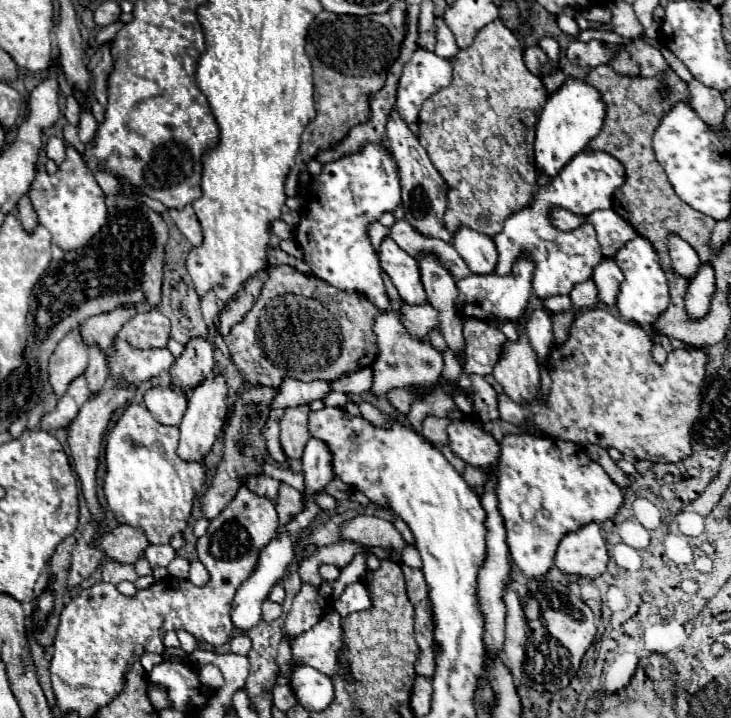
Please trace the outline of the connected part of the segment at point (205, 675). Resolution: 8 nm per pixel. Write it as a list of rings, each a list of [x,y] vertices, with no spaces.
[[[204,664],[198,668],[198,680],[206,686],[206,688],[212,688],[212,690],[218,690],[222,684],[224,684],[224,676],[222,672],[214,666],[214,664]]]

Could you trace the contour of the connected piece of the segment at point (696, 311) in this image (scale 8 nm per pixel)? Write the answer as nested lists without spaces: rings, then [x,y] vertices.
[[[702,266],[692,278],[686,292],[686,310],[692,318],[700,318],[708,312],[710,296],[714,294],[714,270],[712,266]]]

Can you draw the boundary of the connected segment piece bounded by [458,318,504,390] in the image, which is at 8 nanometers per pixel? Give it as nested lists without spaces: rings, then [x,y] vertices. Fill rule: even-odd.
[[[464,320],[464,342],[466,342],[466,360],[464,370],[458,378],[460,388],[470,390],[470,374],[492,374],[496,358],[500,354],[500,342],[504,334],[482,320]]]

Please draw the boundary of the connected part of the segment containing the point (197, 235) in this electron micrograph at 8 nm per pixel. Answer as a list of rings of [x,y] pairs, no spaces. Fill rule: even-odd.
[[[184,206],[180,210],[170,210],[170,216],[172,216],[174,224],[180,228],[180,232],[188,238],[188,242],[192,246],[200,246],[202,230],[200,230],[200,222],[196,222],[196,214],[194,214],[192,206]]]

